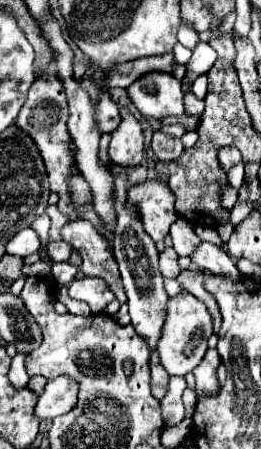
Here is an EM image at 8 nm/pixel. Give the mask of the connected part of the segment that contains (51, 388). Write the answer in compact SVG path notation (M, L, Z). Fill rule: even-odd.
M56 377L46 383L36 405L38 419L54 419L74 409L78 401L78 383L72 377Z

